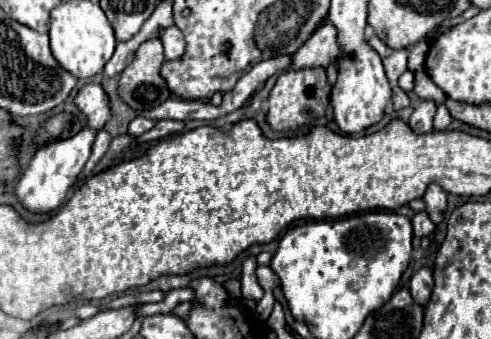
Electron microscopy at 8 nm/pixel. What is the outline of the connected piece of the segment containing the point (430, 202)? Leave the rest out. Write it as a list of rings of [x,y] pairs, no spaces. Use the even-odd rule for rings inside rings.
[[[429,184],[427,192],[423,196],[425,202],[425,212],[429,214],[429,218],[439,224],[443,220],[443,212],[447,208],[447,194],[439,184]]]

